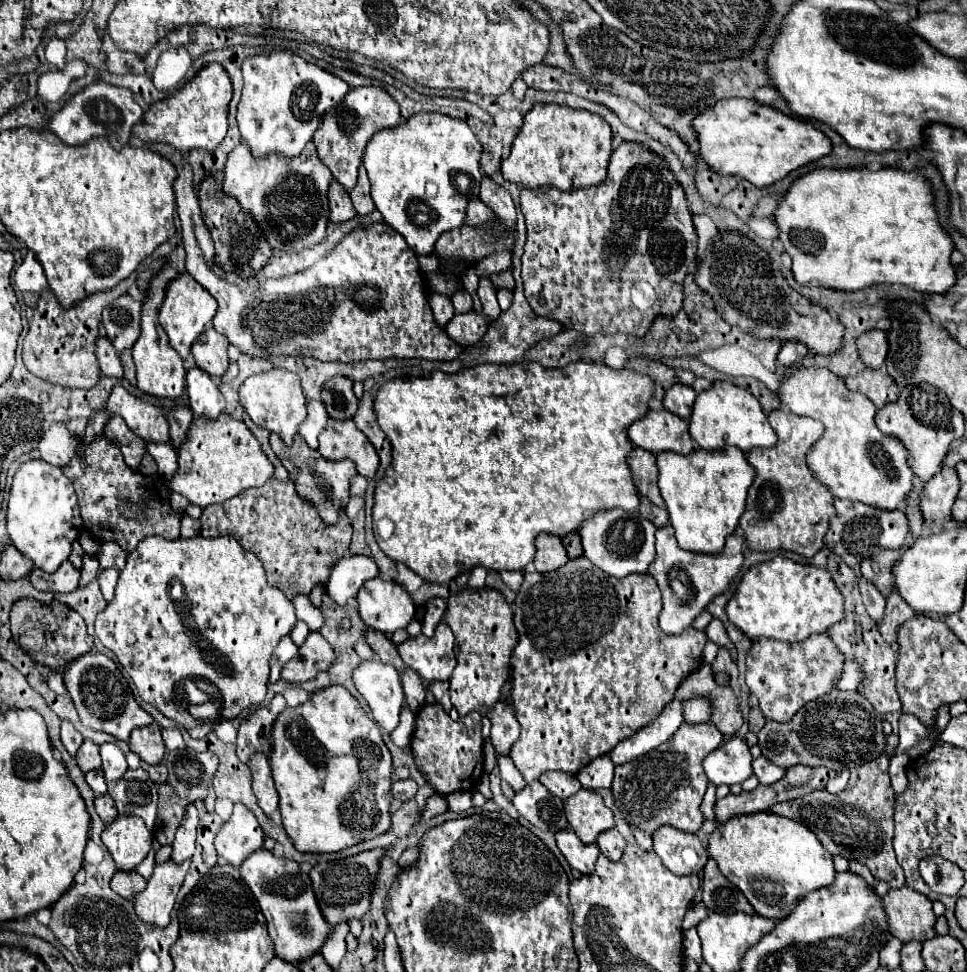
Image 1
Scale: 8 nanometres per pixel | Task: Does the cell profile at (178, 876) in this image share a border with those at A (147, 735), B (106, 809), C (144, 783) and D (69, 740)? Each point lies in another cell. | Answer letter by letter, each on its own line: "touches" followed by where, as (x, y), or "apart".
A: apart
B: apart
C: apart
D: apart

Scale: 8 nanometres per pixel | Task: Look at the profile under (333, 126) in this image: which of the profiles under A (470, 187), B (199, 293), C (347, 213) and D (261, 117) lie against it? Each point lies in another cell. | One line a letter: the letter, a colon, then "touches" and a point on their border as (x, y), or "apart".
A: touches (373, 135)
B: apart
C: touches (341, 185)
D: touches (328, 110)

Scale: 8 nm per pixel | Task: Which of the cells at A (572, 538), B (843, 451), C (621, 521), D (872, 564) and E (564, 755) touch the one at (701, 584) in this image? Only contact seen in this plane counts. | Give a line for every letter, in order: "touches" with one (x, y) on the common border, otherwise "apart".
A: apart
B: apart
C: touches (655, 550)
D: apart
E: touches (661, 609)

